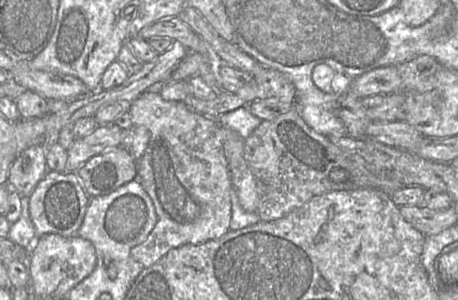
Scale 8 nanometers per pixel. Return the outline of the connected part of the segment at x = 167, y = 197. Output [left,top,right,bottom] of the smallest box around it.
[128,91,233,267]

